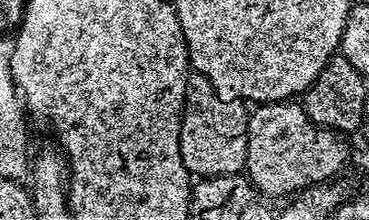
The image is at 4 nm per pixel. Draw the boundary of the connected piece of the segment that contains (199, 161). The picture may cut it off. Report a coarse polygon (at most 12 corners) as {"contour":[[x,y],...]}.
{"contour":[[189,73],[179,154],[189,175],[247,167],[249,113]]}

